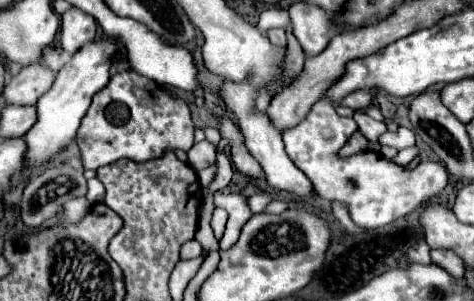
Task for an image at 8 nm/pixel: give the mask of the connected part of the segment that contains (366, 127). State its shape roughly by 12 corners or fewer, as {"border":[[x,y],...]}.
{"border":[[355,112],[359,132],[367,140],[377,142],[377,138],[387,130],[377,126],[373,118],[365,112]]}

